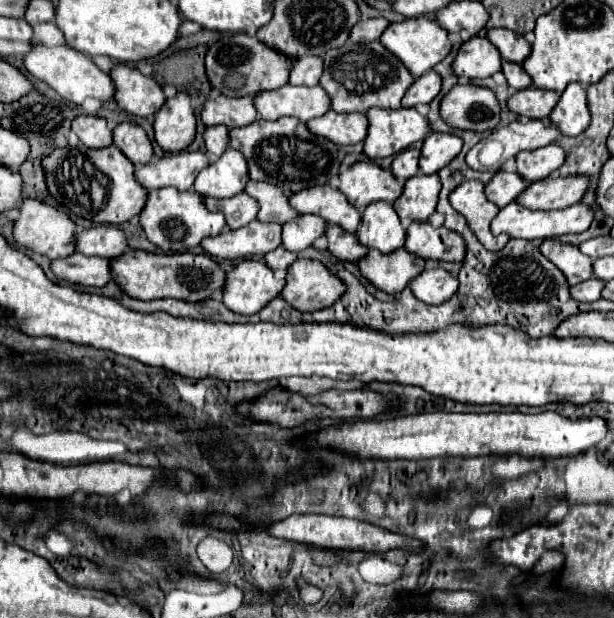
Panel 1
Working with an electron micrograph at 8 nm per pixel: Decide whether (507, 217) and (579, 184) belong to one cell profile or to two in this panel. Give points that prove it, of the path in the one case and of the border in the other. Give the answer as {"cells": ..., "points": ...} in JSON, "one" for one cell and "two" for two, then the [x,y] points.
{"cells":"two","points":[[516,201],[518,204],[520,204],[520,206],[528,208],[528,210],[535,211],[559,210],[580,203]]}

